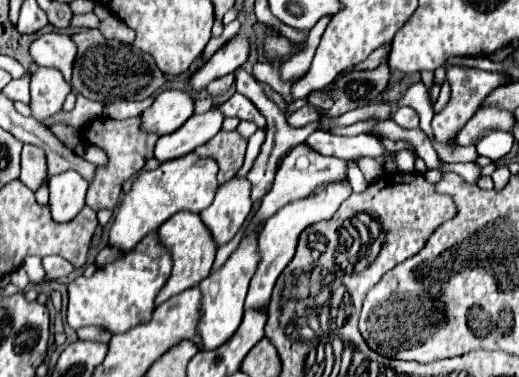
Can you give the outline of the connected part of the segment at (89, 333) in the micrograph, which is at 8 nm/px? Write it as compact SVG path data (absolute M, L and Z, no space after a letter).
M80 327L76 329L76 335L78 339L92 339L92 341L100 341L100 343L108 343L112 339L112 331L108 329L102 329L102 327Z

